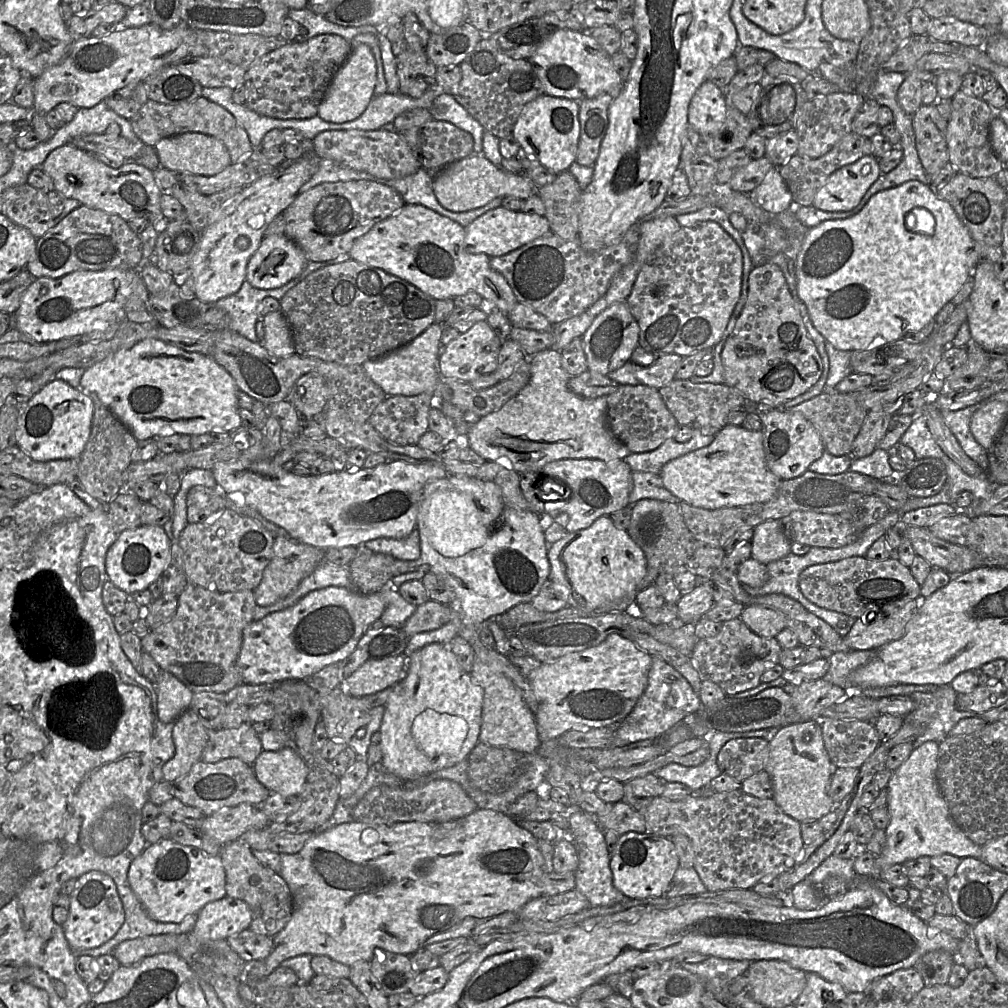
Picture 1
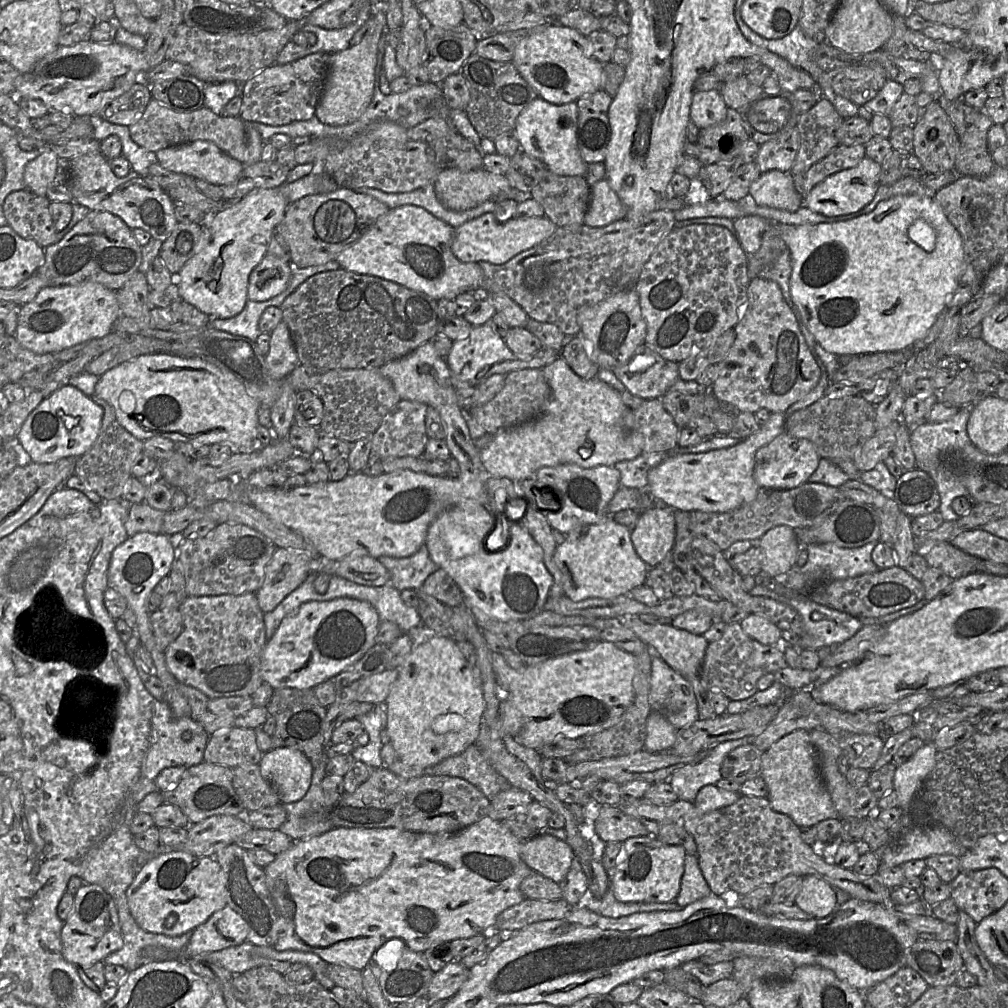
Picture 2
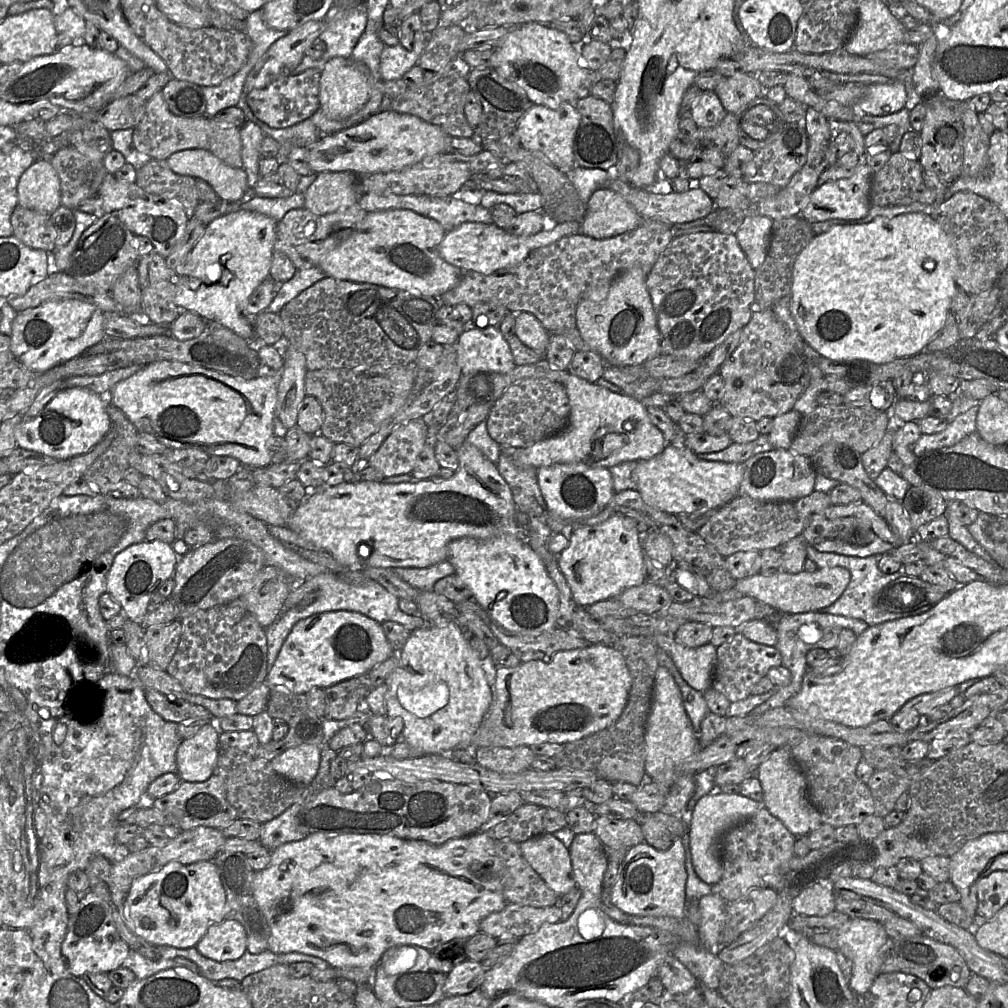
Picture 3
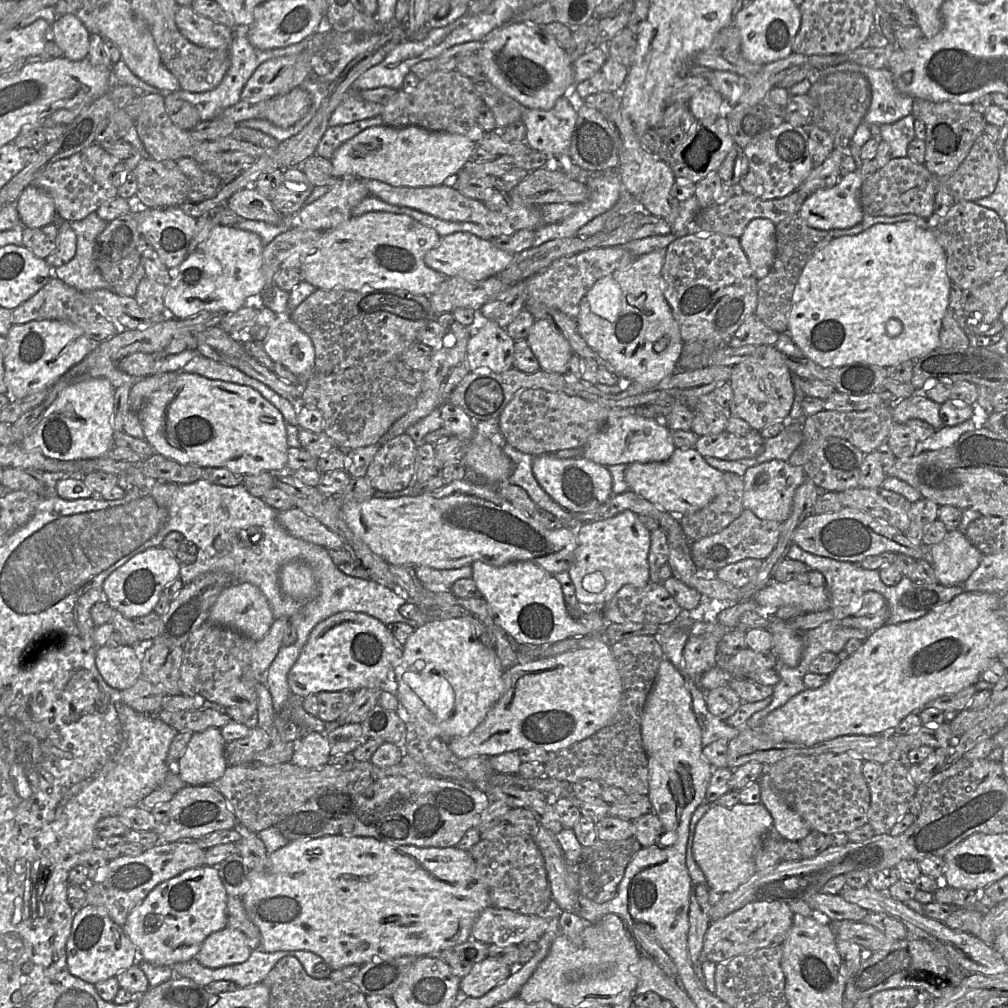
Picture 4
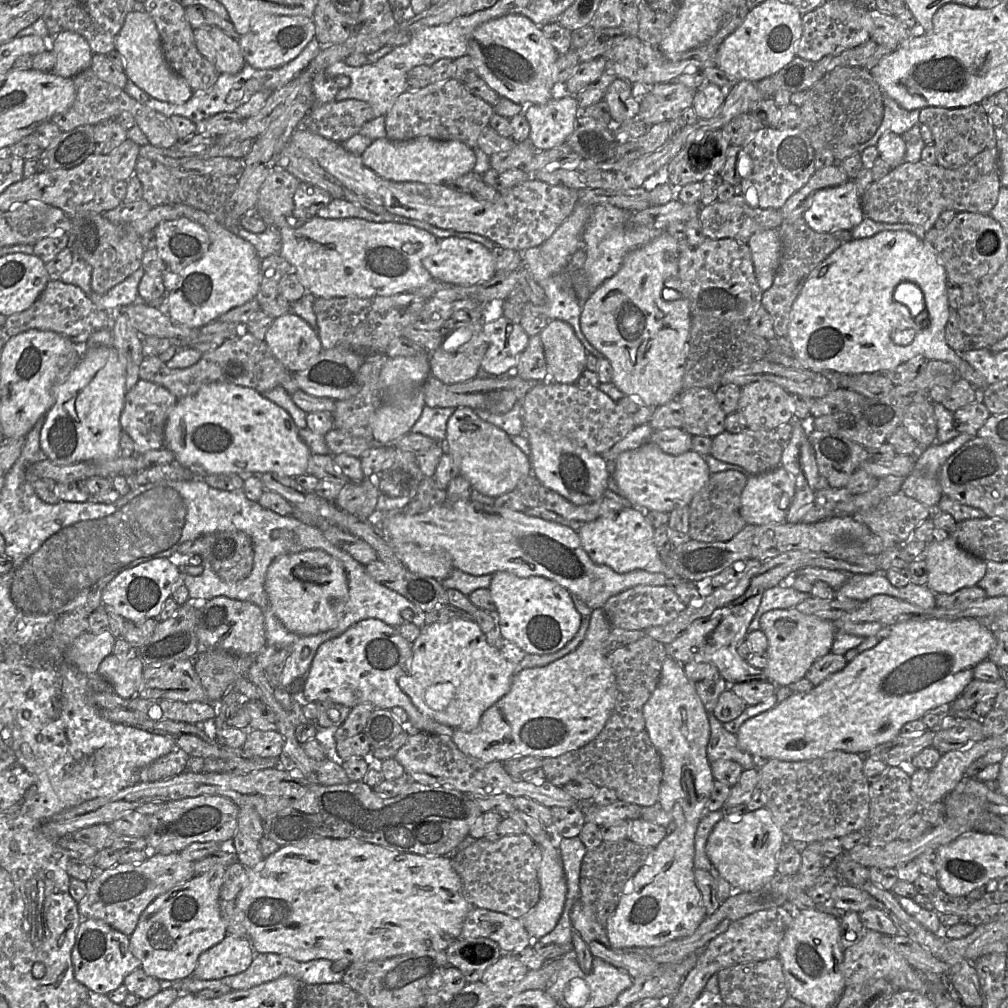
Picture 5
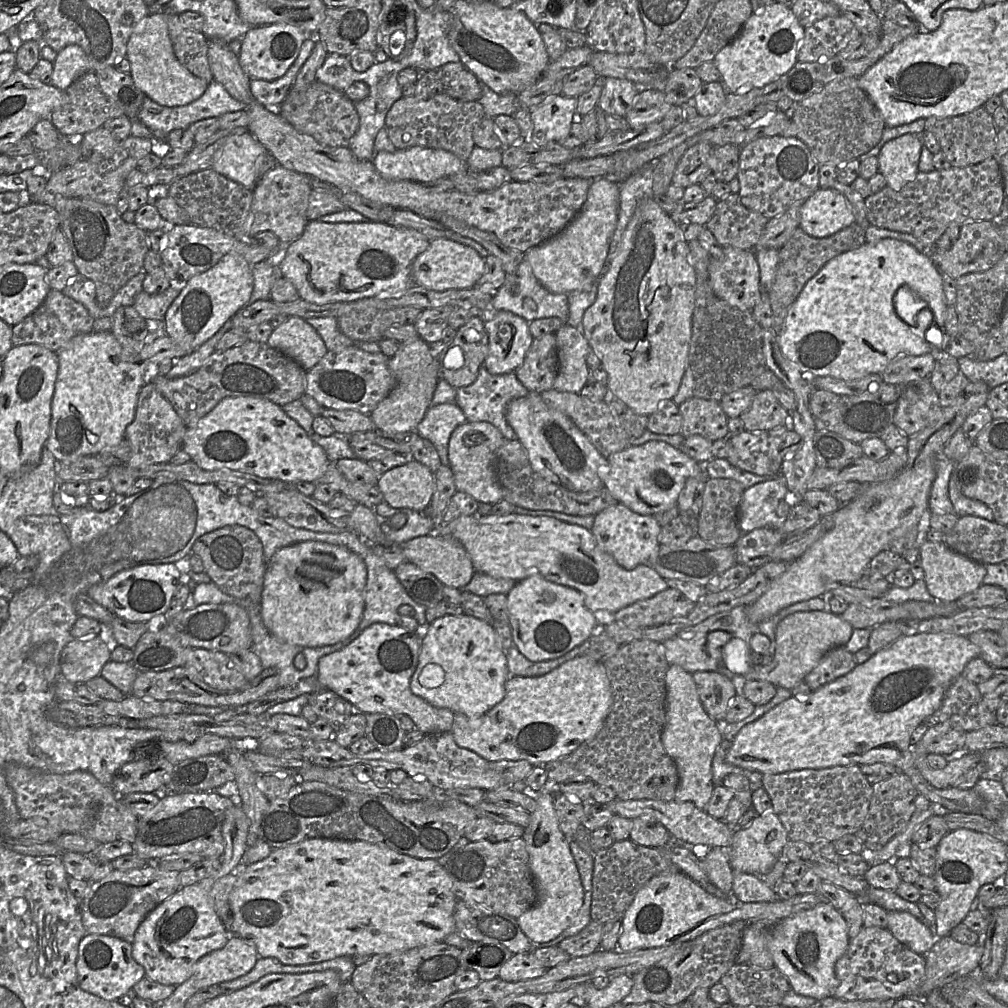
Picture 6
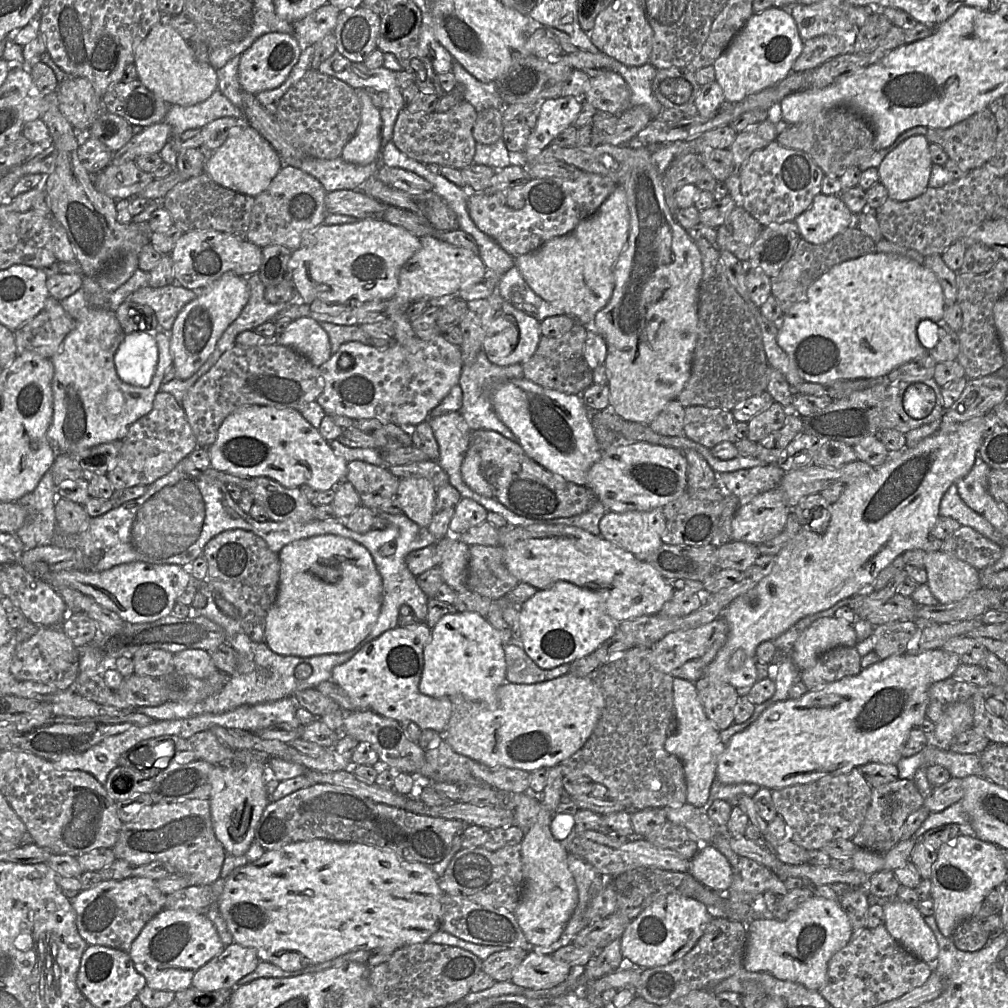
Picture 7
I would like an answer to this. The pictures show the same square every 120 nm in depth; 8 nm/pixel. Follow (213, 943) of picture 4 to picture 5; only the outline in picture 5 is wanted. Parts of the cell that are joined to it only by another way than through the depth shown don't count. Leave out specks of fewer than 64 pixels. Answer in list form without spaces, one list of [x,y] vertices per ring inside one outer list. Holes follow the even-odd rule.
[[[227,935],[199,956],[191,977],[214,980],[239,974],[251,965],[254,955],[255,951],[249,939]]]

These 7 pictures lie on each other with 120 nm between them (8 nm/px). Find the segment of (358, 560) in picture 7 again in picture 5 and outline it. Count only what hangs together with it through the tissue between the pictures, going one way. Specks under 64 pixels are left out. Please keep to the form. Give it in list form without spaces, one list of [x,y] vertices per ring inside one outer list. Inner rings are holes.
[[[322,550],[278,556],[267,569],[264,587],[275,616],[287,630],[299,636],[316,635],[335,628],[343,616],[348,596],[344,567]]]

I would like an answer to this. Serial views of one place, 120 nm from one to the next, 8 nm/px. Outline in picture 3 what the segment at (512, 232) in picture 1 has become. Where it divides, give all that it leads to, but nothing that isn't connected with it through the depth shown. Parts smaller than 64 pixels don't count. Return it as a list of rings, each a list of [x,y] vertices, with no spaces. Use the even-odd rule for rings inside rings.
[[[466,222],[445,234],[438,251],[443,260],[464,272],[475,271],[483,275],[491,275],[522,262],[539,248],[580,232],[581,223],[579,222],[557,223],[551,229],[543,229],[530,236],[515,236],[494,223]]]

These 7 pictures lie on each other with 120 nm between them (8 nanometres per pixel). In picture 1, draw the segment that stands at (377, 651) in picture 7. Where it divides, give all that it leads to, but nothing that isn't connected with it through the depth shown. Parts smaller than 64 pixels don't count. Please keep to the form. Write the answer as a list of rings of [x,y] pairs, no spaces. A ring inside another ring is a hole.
[[[326,587],[312,591],[293,606],[252,621],[243,631],[237,666],[243,683],[273,685],[287,680],[304,680],[325,666],[345,660],[356,648],[370,624],[386,608],[379,592],[362,594],[353,588]]]

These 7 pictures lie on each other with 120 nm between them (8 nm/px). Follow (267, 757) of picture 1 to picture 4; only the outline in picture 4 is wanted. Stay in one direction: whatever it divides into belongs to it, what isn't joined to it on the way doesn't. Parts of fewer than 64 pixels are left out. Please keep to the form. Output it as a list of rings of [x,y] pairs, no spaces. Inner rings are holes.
[[[311,732],[300,739],[290,763],[301,768],[317,769],[330,760],[330,747],[326,734]]]

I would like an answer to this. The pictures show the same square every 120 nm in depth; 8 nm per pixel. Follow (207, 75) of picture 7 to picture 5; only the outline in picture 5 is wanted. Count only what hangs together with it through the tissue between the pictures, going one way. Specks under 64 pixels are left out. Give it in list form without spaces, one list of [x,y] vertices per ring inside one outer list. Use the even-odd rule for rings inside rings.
[[[133,10],[127,14],[124,24],[116,36],[115,48],[124,57],[124,72],[128,79],[153,98],[172,104],[183,104],[191,98],[193,90],[189,84],[168,66],[157,26],[146,11]]]

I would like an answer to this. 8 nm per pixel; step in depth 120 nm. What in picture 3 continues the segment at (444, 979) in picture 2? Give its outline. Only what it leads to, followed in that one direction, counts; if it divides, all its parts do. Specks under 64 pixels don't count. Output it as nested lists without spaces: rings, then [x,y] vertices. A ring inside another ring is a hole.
[[[467,960],[455,966],[447,975],[443,986],[445,997],[466,995],[477,990],[487,972],[480,962]]]

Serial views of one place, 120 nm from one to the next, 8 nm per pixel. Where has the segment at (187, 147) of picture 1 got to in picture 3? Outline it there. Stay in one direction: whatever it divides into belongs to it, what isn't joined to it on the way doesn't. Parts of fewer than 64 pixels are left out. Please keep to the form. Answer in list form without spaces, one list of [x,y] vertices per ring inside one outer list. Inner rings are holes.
[[[204,149],[175,152],[167,158],[167,163],[177,174],[205,180],[220,199],[229,203],[242,201],[250,190],[243,167],[231,167]]]

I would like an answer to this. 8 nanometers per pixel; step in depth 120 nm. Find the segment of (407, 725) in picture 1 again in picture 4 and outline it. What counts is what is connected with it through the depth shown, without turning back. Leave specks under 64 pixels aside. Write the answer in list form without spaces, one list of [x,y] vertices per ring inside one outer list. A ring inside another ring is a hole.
[[[467,619],[428,620],[423,626],[413,630],[403,646],[401,662],[395,667],[394,674],[397,682],[397,697],[410,715],[410,721],[415,725],[415,732],[420,736],[430,737],[465,737],[468,736],[486,717],[488,711],[505,692],[504,671],[496,653],[486,648],[476,637],[474,626]]]

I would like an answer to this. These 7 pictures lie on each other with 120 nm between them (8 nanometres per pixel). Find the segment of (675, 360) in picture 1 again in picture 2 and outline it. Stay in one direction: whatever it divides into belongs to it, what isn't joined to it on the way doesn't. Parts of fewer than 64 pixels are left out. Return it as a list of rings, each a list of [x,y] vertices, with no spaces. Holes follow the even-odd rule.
[[[660,359],[645,371],[630,372],[629,362],[613,369],[615,376],[634,396],[642,399],[661,398],[679,379],[678,363]]]

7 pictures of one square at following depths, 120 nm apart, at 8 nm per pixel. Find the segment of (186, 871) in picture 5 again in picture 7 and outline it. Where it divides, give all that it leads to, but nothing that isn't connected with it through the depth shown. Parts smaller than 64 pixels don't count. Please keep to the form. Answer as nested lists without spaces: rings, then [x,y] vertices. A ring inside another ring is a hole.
[[[131,876],[123,880],[106,880],[88,889],[81,890],[72,905],[76,913],[76,926],[80,936],[88,945],[101,945],[129,951],[143,927],[164,909],[166,896],[160,892],[156,881],[146,877]]]

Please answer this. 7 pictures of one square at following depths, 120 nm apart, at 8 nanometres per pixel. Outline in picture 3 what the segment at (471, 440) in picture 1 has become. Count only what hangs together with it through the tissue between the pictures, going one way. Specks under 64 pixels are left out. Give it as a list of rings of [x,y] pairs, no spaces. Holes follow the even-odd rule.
[[[570,373],[564,388],[570,404],[566,428],[530,447],[512,450],[511,459],[516,465],[540,468],[584,463],[593,468],[610,468],[627,461],[652,459],[665,449],[667,442],[663,433],[652,423],[640,400],[612,392]]]

